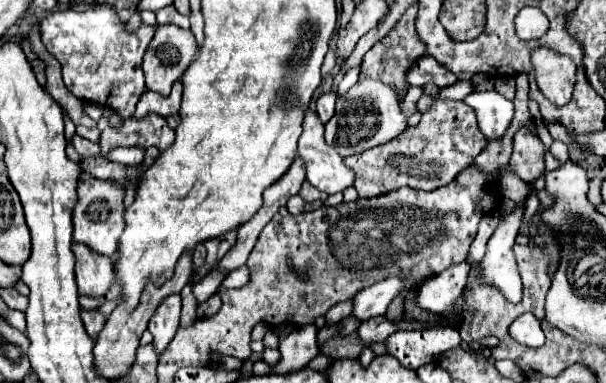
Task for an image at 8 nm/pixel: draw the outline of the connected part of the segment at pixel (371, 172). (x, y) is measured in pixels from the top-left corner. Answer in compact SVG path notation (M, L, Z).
M443 100L435 102L433 108L421 116L417 126L407 126L397 138L363 154L347 156L343 162L355 172L359 196L377 196L399 186L435 190L449 184L465 166L471 166L485 146L487 138L479 130L473 108L465 102Z

